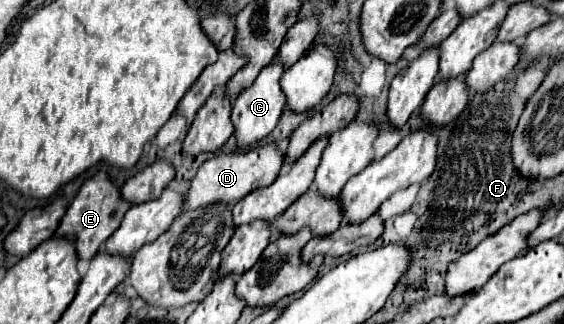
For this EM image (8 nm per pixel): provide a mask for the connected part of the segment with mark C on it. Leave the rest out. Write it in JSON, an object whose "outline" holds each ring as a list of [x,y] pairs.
{"outline":[[[274,59],[274,63],[264,67],[262,73],[256,77],[256,81],[250,87],[242,89],[242,93],[232,103],[232,123],[236,127],[234,137],[240,147],[248,147],[252,143],[258,143],[276,127],[276,123],[286,107],[286,95],[280,89],[282,73],[284,73],[284,65],[278,59]]]}

